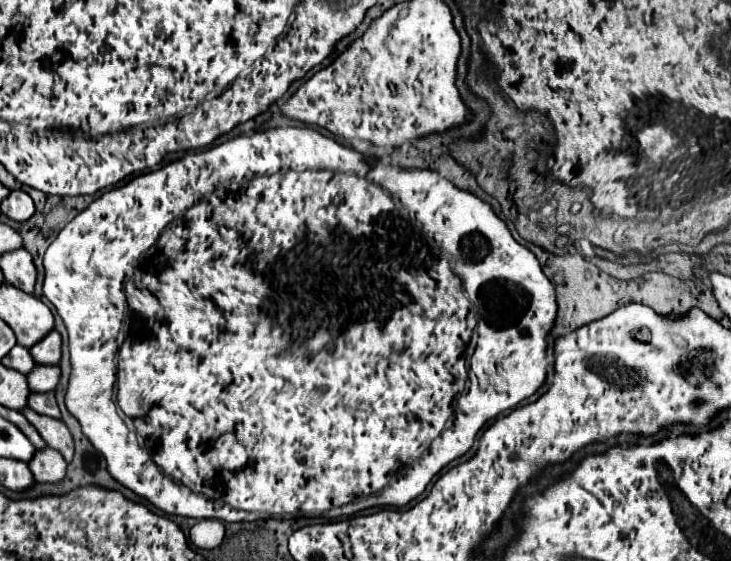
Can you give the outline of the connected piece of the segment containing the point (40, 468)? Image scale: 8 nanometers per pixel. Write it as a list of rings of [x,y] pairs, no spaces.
[[[51,447],[37,451],[29,463],[29,469],[39,483],[61,483],[67,473],[67,463],[61,453],[53,451]]]

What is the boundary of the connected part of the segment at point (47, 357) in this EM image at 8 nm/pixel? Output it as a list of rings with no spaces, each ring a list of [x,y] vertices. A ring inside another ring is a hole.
[[[51,331],[41,343],[37,343],[31,349],[31,355],[35,363],[39,365],[59,365],[61,361],[61,335],[57,331]]]

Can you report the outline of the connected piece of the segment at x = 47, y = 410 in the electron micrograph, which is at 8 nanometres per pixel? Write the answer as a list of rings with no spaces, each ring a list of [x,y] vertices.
[[[31,393],[29,397],[29,407],[41,415],[61,419],[61,411],[55,401],[55,393]]]

